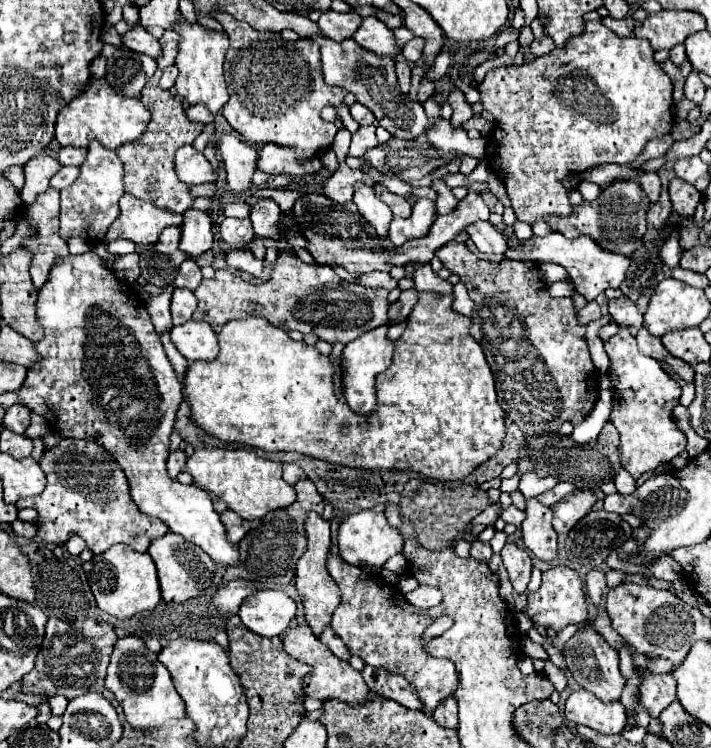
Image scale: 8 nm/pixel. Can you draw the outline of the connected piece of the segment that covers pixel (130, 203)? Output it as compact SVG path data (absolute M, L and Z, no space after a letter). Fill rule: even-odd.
M123 194L121 202L121 214L111 224L105 240L115 238L127 238L137 244L155 244L161 236L161 232L169 226L181 226L183 214L175 214L171 210L159 210L157 206L139 200L131 194Z

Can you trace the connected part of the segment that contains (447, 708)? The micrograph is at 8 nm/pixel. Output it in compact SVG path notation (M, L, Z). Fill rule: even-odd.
M453 696L445 698L433 712L433 718L439 726L445 726L445 728L453 728L457 726L457 702Z

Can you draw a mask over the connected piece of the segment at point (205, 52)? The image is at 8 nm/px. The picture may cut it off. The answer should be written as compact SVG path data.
M183 24L181 28L177 28L177 34L181 38L179 56L175 60L175 66L179 68L179 78L175 82L177 96L181 100L187 100L187 104L191 106L203 104L211 114L219 114L223 104L229 100L227 84L223 80L223 60L229 48L229 37L225 32L213 32L199 24Z

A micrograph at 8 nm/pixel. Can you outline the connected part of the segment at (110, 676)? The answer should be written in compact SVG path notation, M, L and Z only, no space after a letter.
M137 636L117 640L107 670L105 686L115 694L117 700L121 700L121 708L127 722L137 730L163 728L167 720L185 718L185 704L179 698L167 668L157 660L157 654L153 654Z

